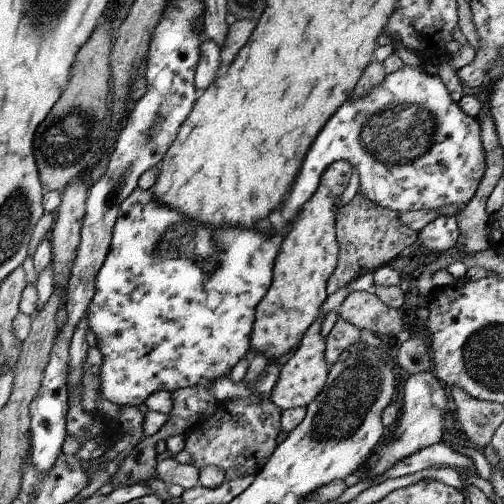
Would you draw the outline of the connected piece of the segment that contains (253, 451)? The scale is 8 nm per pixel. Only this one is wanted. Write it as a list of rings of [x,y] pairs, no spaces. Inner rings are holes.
[[[254,393],[246,395],[244,399],[236,399],[232,402],[223,403],[220,410],[207,418],[203,423],[196,425],[185,435],[185,450],[192,458],[192,465],[196,465],[199,470],[202,466],[214,465],[220,467],[225,472],[225,478],[235,479],[242,475],[256,475],[267,463],[270,455],[276,450],[278,444],[278,434],[281,432],[281,408],[278,408],[270,399],[268,394]]]

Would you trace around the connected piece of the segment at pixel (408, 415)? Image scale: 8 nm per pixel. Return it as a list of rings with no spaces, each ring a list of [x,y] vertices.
[[[426,371],[423,373],[410,375],[406,382],[404,382],[403,406],[400,410],[399,420],[392,431],[391,441],[384,443],[384,440],[377,446],[374,453],[372,453],[361,471],[367,471],[367,477],[361,479],[374,479],[382,474],[386,474],[396,463],[399,463],[418,452],[419,450],[435,445],[442,440],[444,436],[444,416],[451,409],[451,400],[448,394],[448,388],[436,378],[433,371]]]

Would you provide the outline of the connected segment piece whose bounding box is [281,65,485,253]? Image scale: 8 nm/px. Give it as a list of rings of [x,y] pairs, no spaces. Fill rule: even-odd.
[[[404,65],[395,73],[385,75],[384,80],[363,97],[355,101],[346,101],[346,104],[326,122],[322,132],[316,136],[312,148],[308,150],[308,156],[304,158],[302,168],[283,202],[281,210],[289,225],[288,231],[301,208],[316,192],[319,179],[328,166],[336,161],[348,161],[358,168],[360,178],[358,191],[378,206],[399,214],[419,210],[441,212],[440,217],[419,231],[418,245],[442,253],[455,246],[459,235],[455,216],[474,196],[484,176],[485,150],[481,139],[480,122],[464,114],[458,103],[452,100],[440,78],[426,71],[426,68],[419,70]],[[444,207],[456,207],[457,212],[451,217],[444,217]]]

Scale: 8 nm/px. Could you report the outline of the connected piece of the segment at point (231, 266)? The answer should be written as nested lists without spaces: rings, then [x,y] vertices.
[[[136,187],[126,200],[119,206],[118,218],[113,226],[113,235],[110,248],[100,270],[95,278],[95,293],[87,310],[89,328],[97,338],[97,347],[103,356],[103,365],[100,373],[102,398],[108,399],[114,405],[122,407],[136,407],[155,392],[174,392],[188,387],[204,387],[212,390],[216,379],[230,376],[230,372],[242,358],[251,355],[251,332],[256,318],[255,310],[258,303],[268,292],[273,279],[273,266],[281,249],[282,241],[286,235],[273,228],[270,234],[264,234],[256,228],[212,228],[198,224],[196,220],[188,220],[175,208],[166,207],[154,198],[153,190],[144,190]]]

